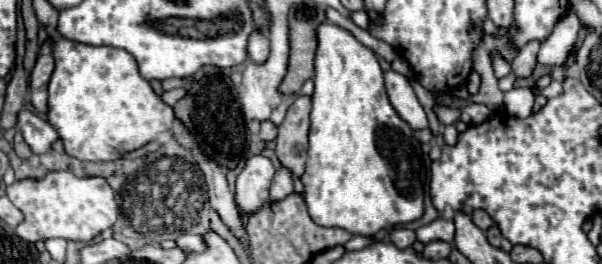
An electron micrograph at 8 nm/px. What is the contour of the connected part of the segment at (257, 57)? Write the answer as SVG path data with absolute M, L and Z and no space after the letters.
M252 32L248 40L248 56L254 64L264 64L270 54L270 42L262 32Z

